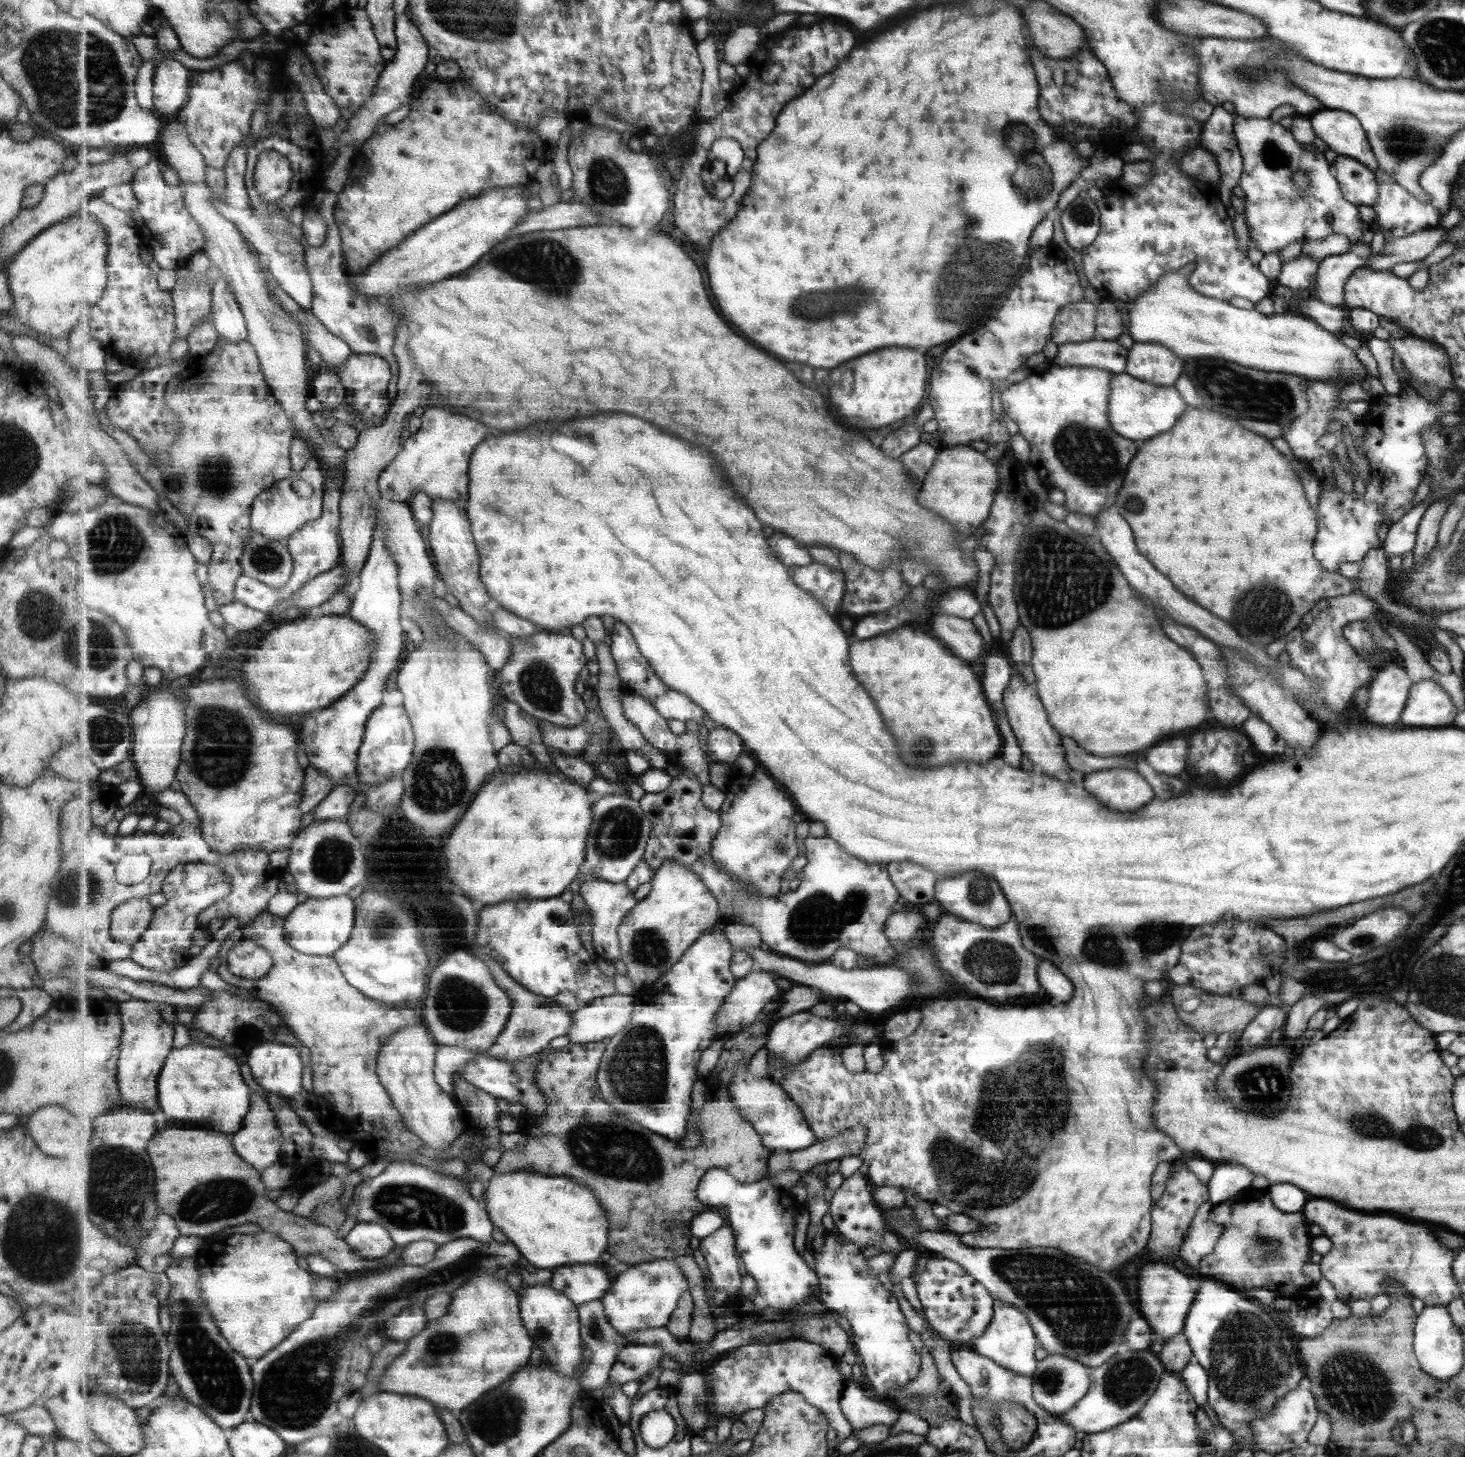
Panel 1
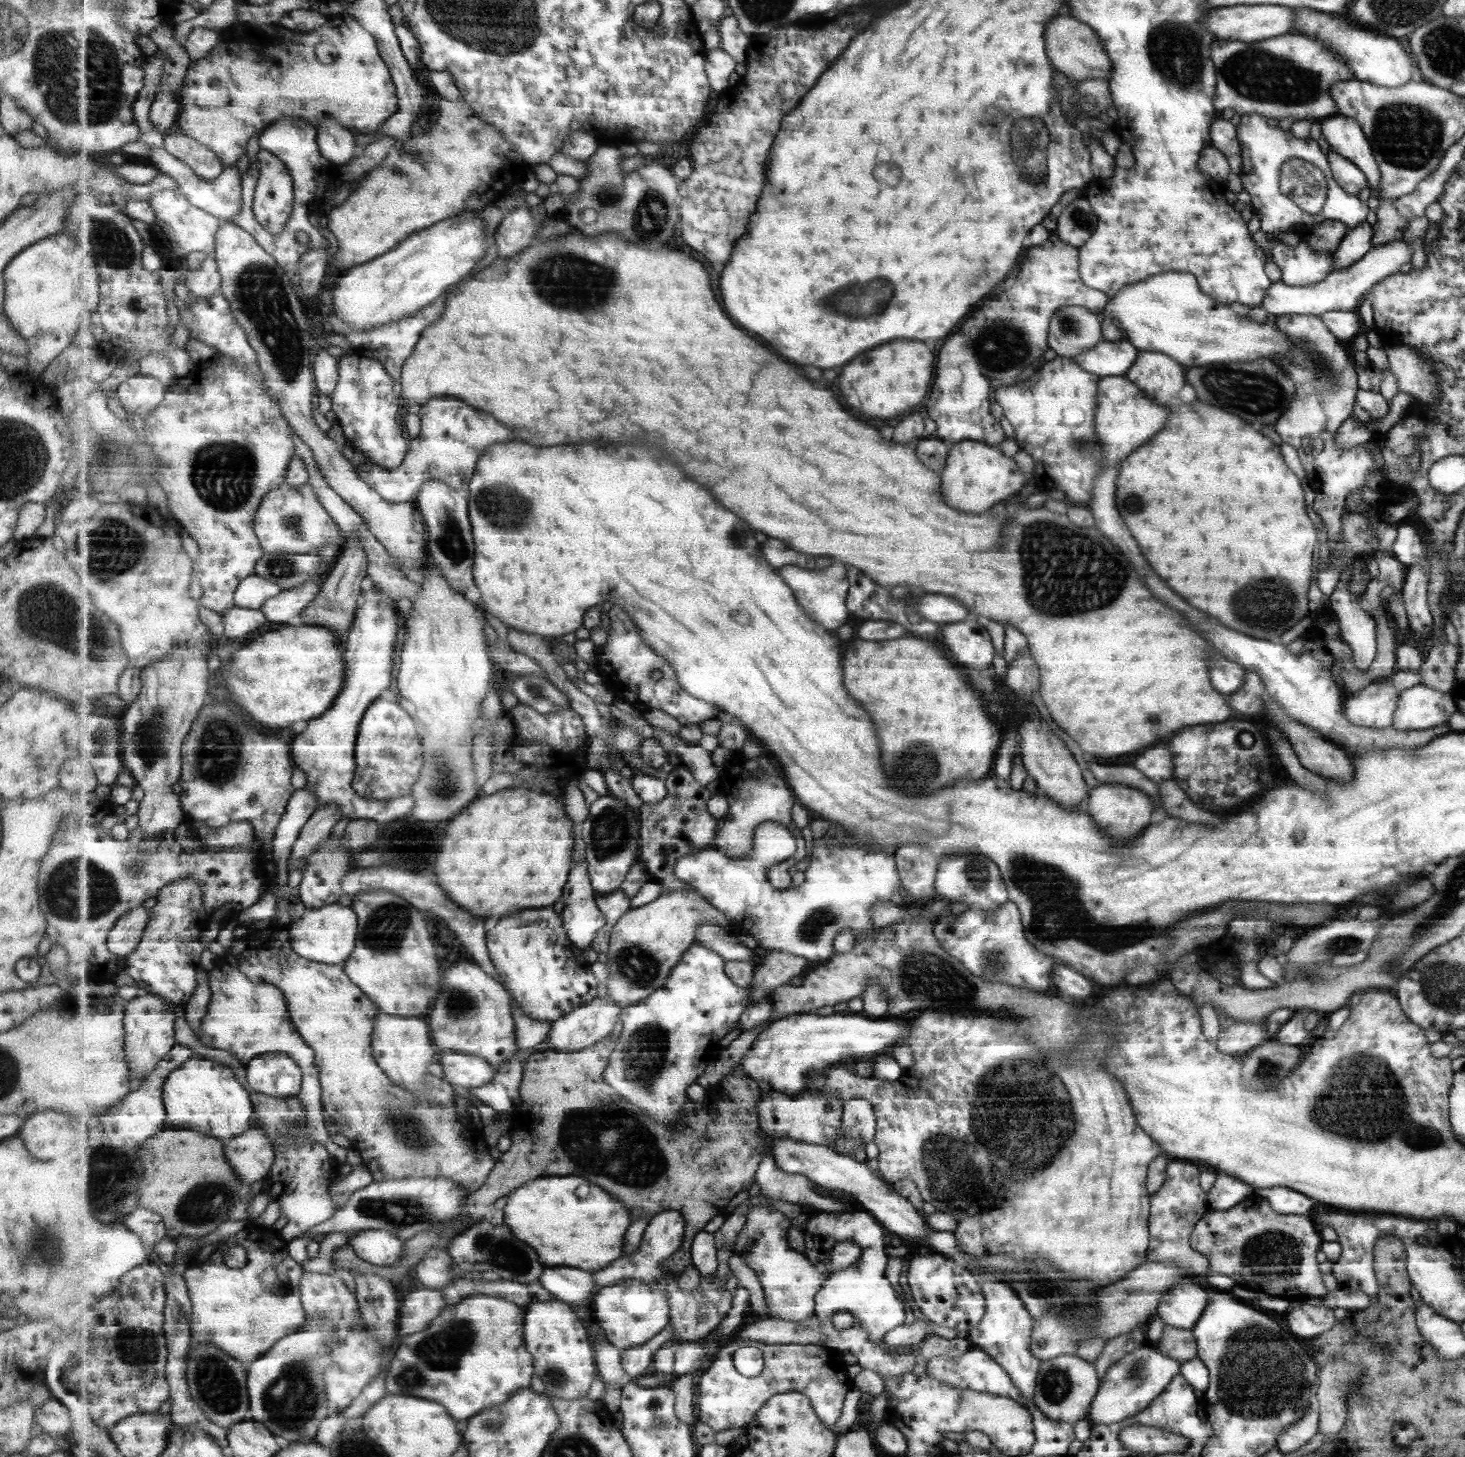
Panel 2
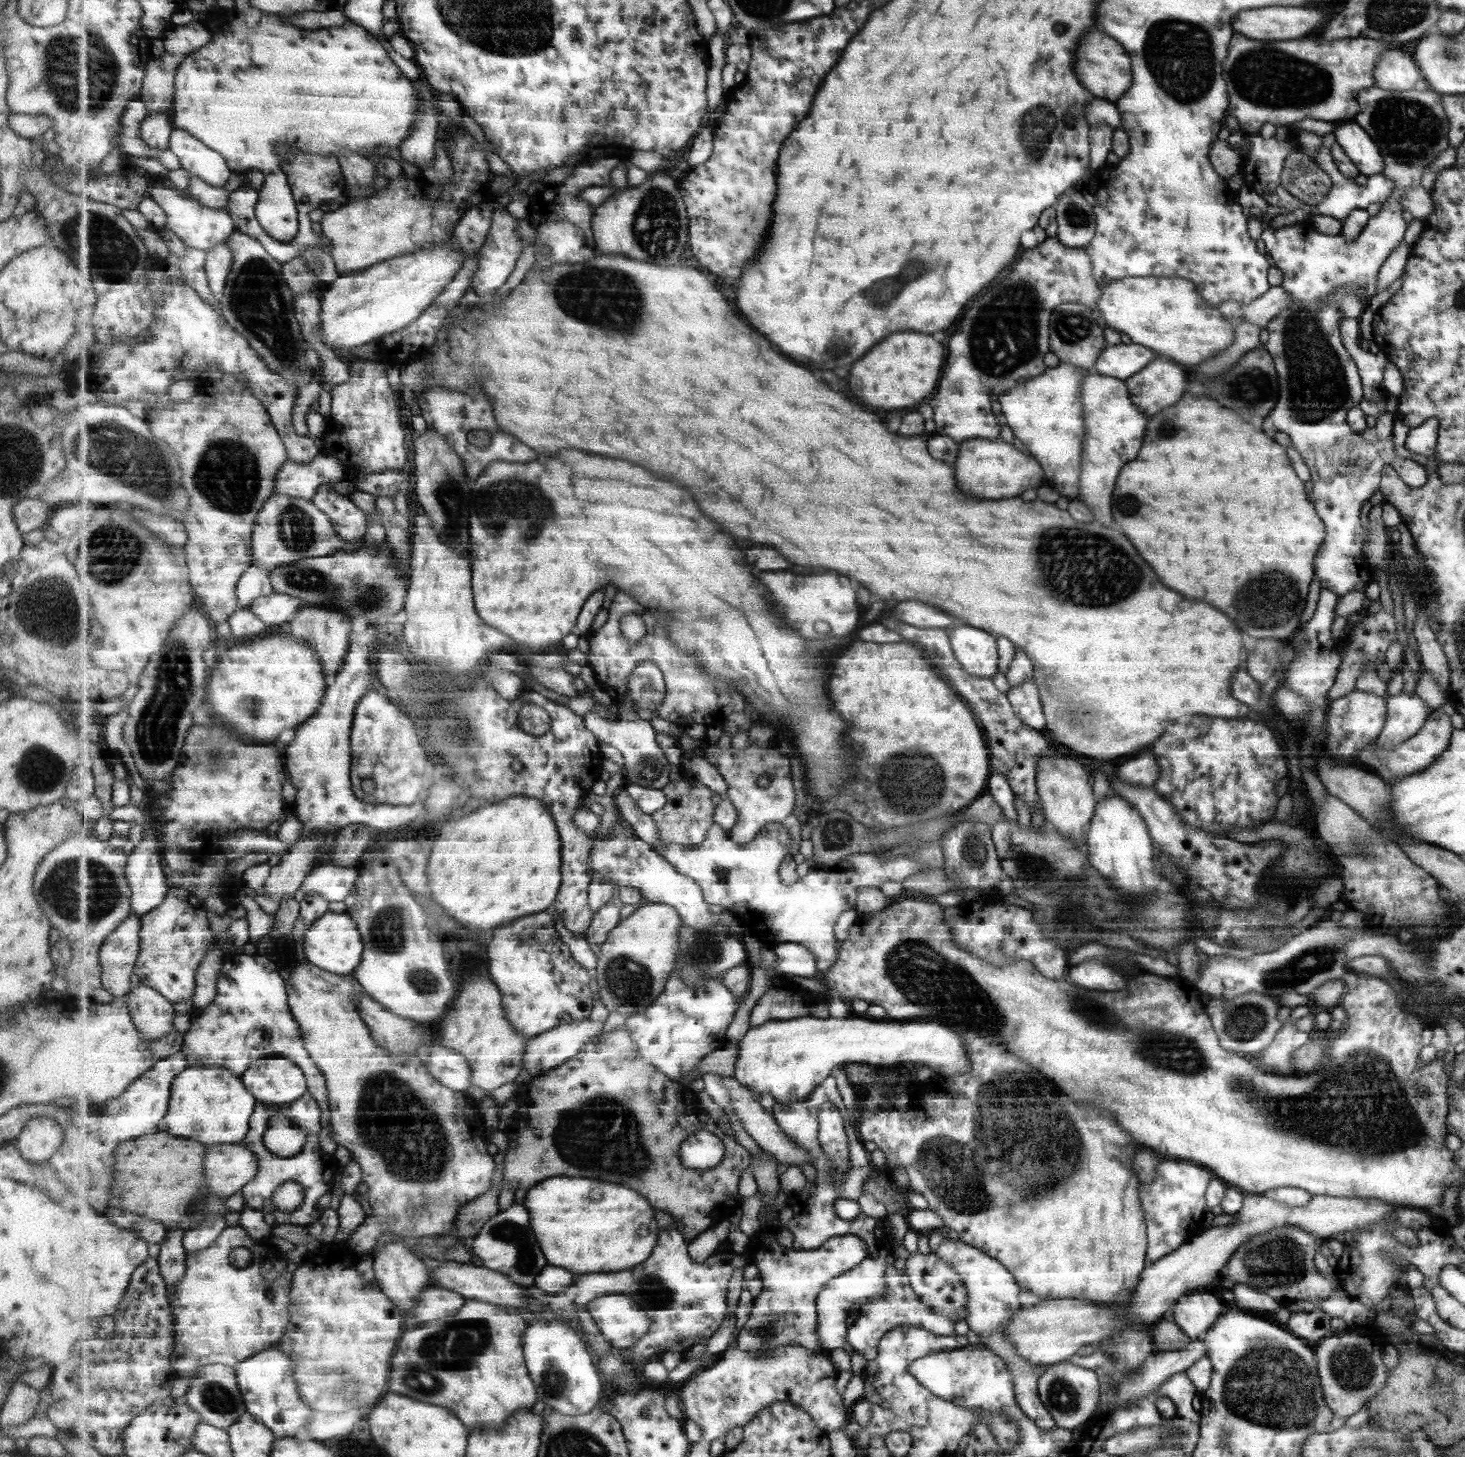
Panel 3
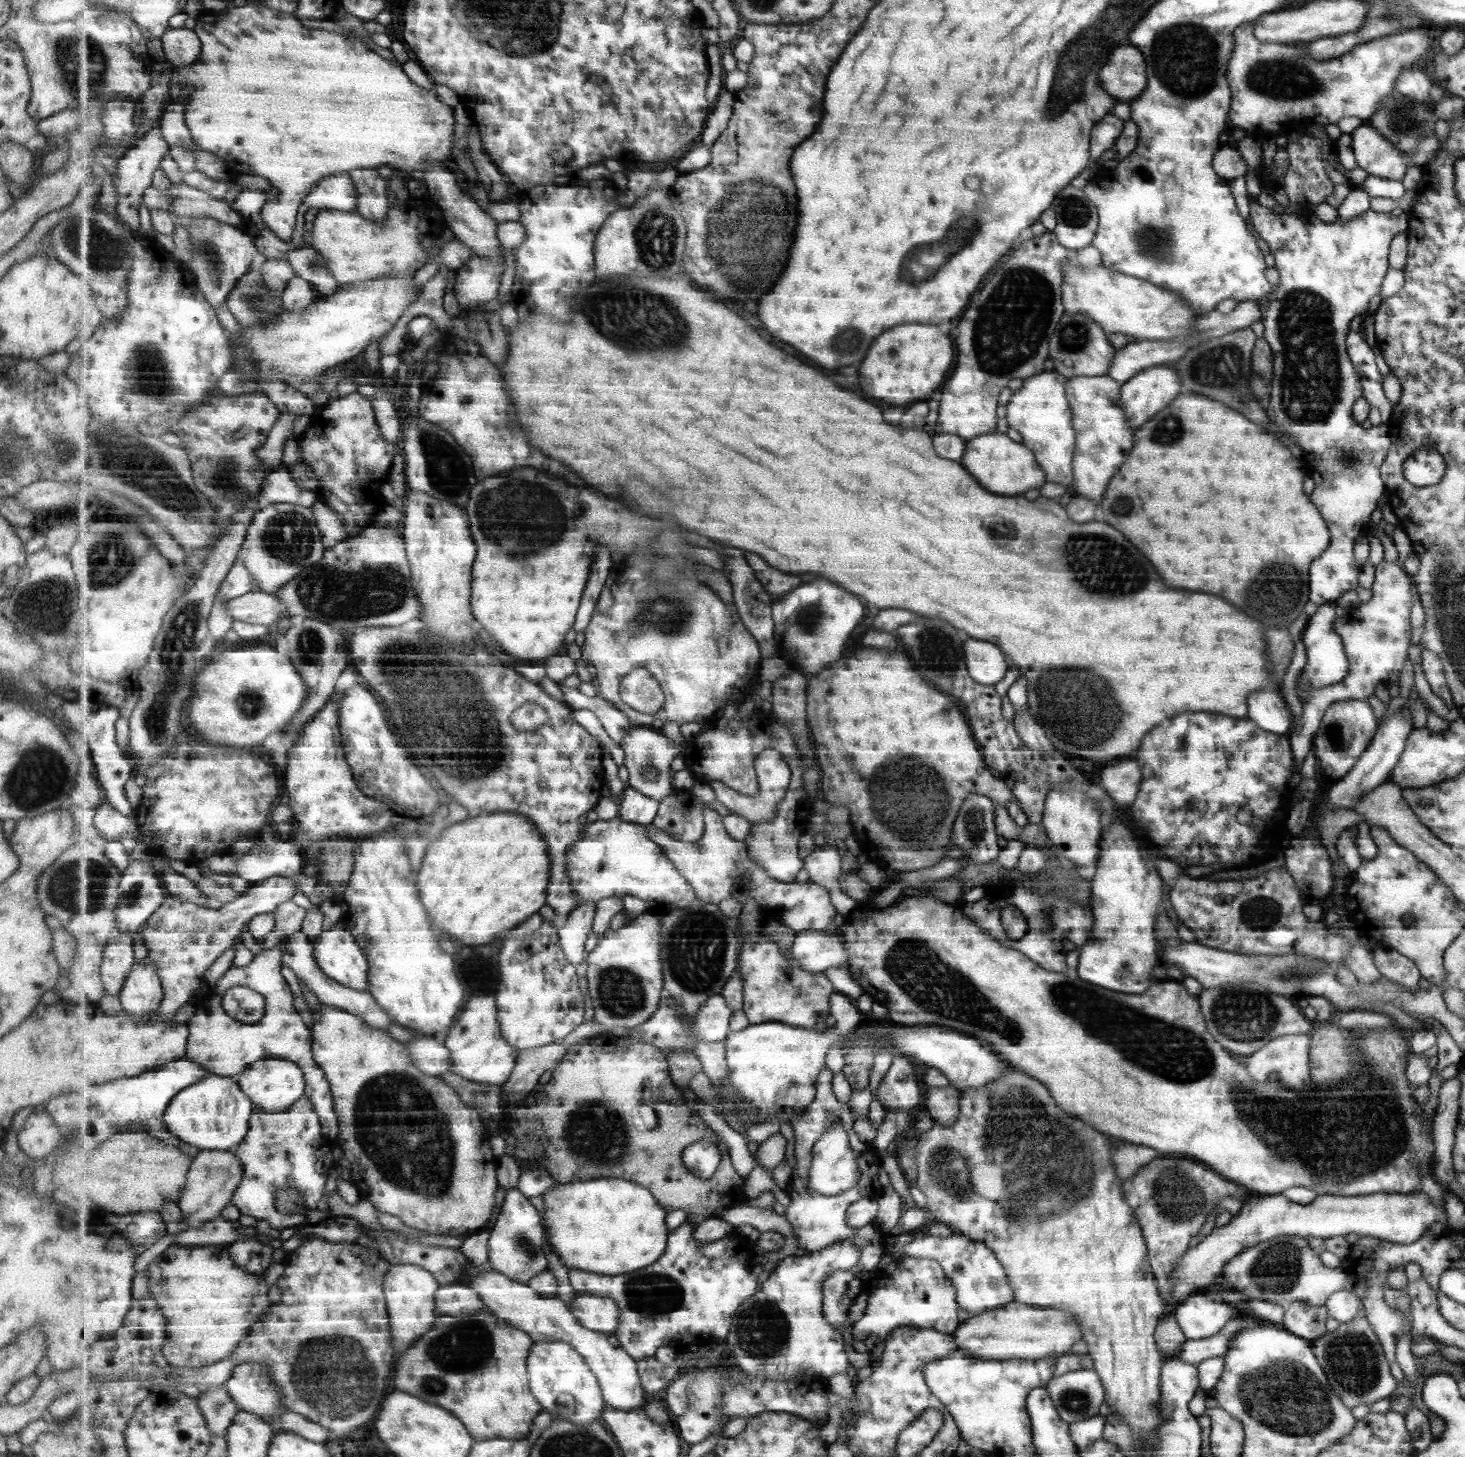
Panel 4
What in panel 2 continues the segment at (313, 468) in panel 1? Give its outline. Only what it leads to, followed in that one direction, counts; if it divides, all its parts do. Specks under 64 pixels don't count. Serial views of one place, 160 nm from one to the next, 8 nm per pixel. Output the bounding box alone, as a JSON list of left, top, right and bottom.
[254,482,346,554]

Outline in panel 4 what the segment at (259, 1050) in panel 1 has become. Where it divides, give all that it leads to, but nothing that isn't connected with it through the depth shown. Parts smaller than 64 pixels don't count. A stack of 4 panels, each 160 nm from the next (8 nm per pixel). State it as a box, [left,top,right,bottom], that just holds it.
[237,1058,306,1113]

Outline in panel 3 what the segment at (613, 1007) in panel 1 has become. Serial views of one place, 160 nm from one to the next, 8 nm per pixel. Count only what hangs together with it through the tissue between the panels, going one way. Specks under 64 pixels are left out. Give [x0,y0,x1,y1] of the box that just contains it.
[523,1018,604,1077]

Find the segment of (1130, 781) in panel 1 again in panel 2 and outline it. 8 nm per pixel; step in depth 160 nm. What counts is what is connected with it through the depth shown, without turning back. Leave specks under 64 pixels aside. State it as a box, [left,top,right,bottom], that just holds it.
[1087,783,1154,839]

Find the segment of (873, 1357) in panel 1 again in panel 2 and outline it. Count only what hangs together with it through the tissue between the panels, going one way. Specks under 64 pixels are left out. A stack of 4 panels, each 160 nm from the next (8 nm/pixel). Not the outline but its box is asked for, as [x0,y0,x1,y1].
[800,1207,905,1349]

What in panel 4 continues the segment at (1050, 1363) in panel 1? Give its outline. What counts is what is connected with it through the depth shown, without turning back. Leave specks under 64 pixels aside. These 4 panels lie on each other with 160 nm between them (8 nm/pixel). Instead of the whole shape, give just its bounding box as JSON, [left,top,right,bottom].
[1044,1368,1105,1426]

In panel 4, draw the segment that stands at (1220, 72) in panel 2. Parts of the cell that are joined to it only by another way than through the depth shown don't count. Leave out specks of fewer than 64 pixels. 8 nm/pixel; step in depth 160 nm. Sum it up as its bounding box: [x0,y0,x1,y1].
[1226,23,1429,136]

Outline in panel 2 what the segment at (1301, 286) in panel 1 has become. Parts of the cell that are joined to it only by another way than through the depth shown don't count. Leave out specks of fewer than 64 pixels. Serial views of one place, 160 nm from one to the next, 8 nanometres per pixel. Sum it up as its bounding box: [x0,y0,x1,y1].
[1269,238,1332,286]

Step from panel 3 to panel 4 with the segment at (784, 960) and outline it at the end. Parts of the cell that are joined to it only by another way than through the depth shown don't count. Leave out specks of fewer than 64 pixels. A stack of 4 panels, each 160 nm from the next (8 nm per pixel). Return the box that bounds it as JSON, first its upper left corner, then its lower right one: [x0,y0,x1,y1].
[792,930,849,972]

